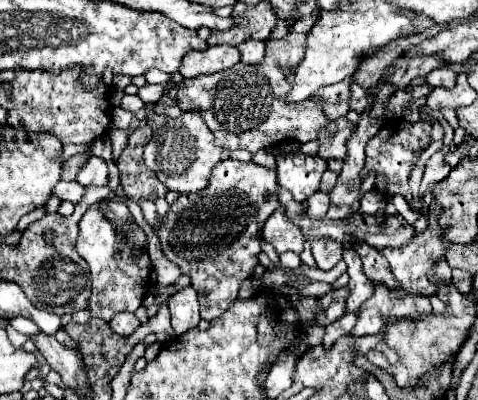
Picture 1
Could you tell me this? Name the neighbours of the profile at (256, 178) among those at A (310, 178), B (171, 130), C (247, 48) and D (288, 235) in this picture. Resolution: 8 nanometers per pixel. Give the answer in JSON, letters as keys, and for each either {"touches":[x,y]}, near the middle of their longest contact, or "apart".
{"A":{"touches":[276,178]},"B":{"touches":[206,184]},"C":"apart","D":{"touches":[266,220]}}

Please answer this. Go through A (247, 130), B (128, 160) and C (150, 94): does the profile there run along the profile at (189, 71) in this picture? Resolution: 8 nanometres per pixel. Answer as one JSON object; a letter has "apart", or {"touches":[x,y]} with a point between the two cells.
{"A":{"touches":[211,73]},"B":"apart","C":"apart"}

